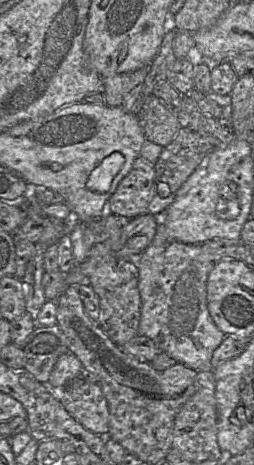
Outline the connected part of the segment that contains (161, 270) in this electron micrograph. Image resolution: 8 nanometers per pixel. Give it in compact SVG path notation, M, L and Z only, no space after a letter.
M170 242L162 247L150 244L135 261L141 300L138 334L153 340L162 352L166 352L177 363L195 371L211 369L212 354L226 336L214 323L207 306L206 283L214 262L203 252L200 244L181 242Z

